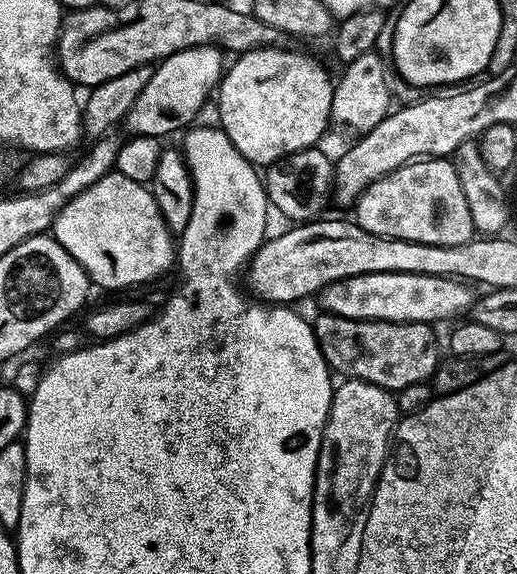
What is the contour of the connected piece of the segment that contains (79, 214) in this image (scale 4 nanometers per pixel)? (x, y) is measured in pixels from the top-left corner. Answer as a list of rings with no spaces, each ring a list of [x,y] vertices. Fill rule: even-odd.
[[[116,169],[100,177],[88,189],[76,193],[54,216],[52,237],[82,266],[95,288],[122,293],[125,287],[138,287],[158,279],[176,263],[176,239],[154,200],[154,192],[144,183],[124,177]]]

